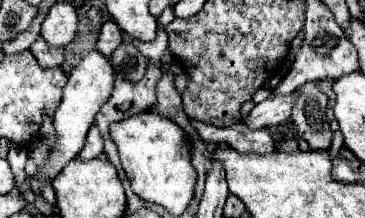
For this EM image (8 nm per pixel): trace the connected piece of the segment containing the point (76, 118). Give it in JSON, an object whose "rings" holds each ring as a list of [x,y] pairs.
{"rings":[[[91,50],[71,70],[69,80],[67,80],[67,84],[63,88],[61,106],[59,106],[59,110],[53,116],[53,124],[55,124],[55,130],[57,130],[57,144],[53,146],[53,150],[49,154],[49,164],[45,168],[41,168],[41,174],[45,174],[47,178],[53,180],[67,162],[77,158],[79,150],[85,144],[85,136],[87,136],[87,130],[93,124],[95,114],[107,102],[107,98],[109,98],[109,94],[113,90],[113,80],[115,80],[115,72],[113,72],[111,62],[103,54],[99,54],[97,50]]]}

